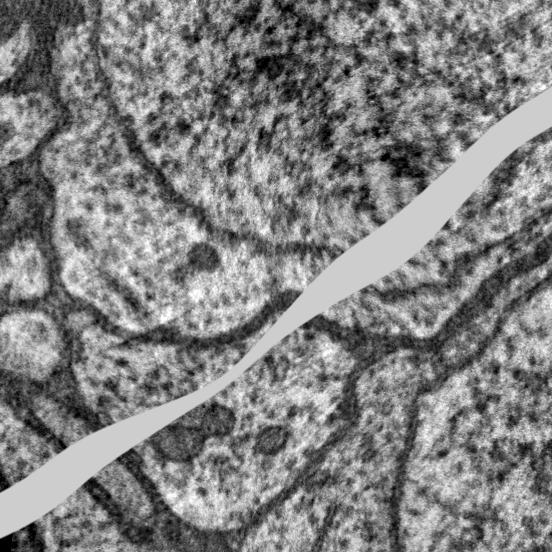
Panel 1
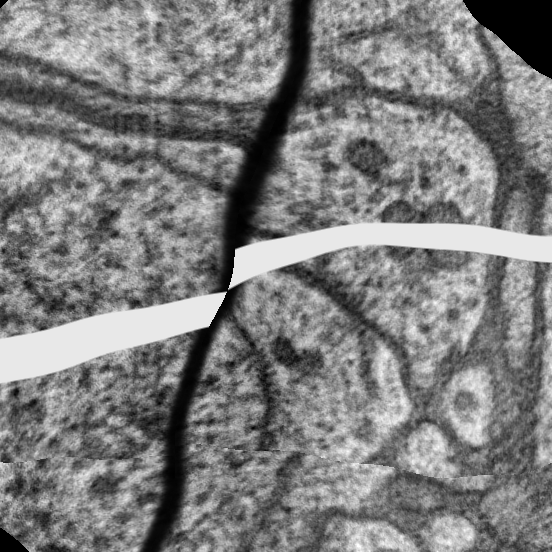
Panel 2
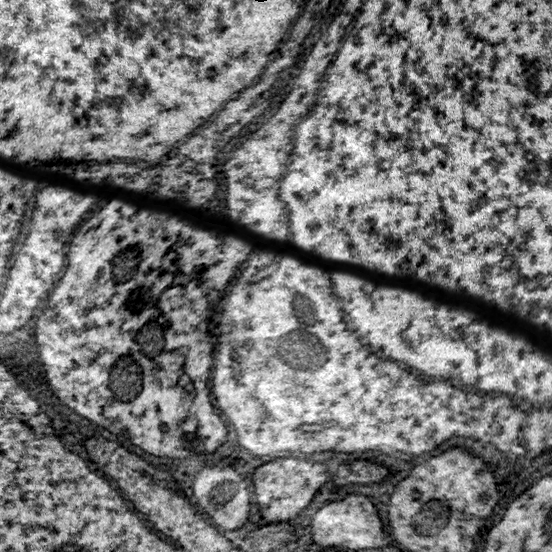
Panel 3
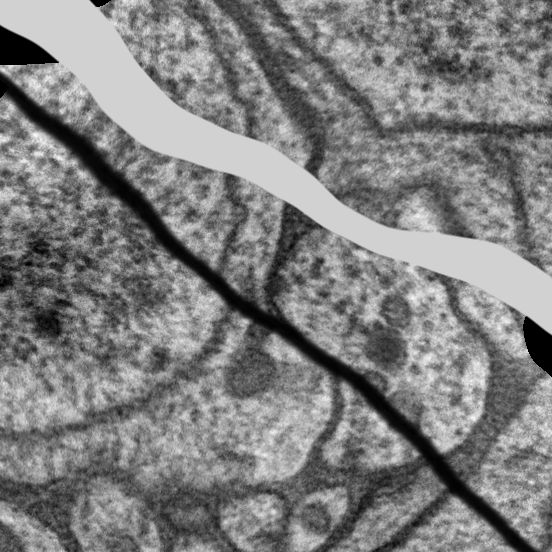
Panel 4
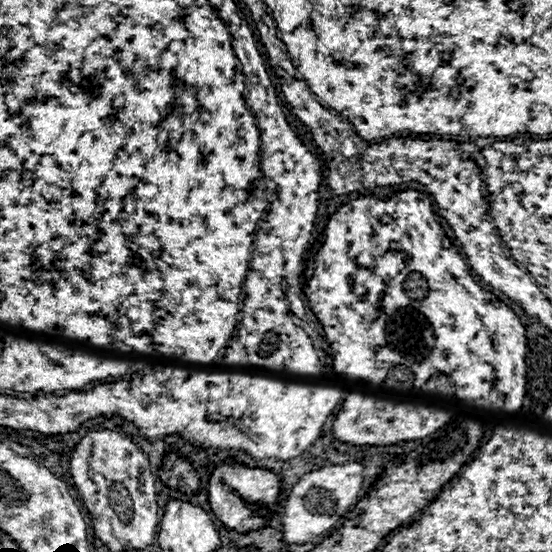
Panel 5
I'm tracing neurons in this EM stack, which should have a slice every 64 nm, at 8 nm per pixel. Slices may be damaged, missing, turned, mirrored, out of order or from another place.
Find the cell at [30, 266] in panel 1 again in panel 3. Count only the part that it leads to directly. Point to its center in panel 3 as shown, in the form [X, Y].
[285, 486]

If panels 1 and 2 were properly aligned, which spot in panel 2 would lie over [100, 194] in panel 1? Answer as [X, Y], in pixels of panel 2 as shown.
[325, 441]

